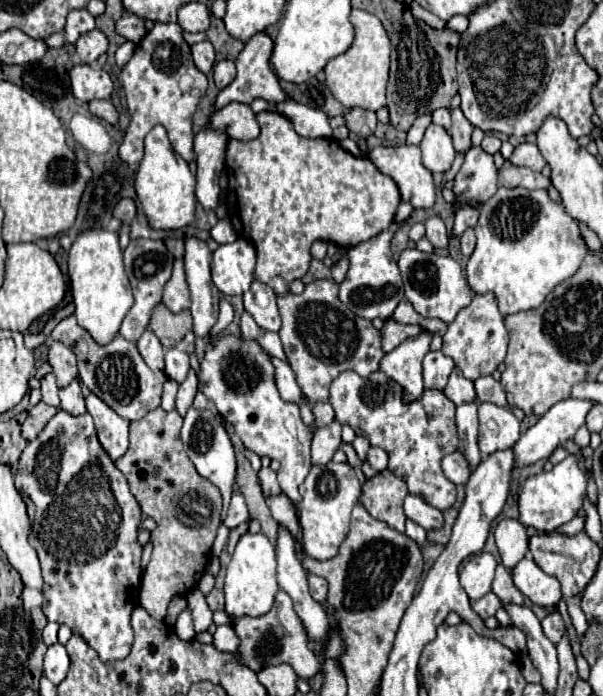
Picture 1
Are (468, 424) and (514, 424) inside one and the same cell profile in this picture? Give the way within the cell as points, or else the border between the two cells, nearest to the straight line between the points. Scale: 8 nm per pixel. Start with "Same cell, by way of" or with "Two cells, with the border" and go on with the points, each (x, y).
Two cells, with the border (479, 403), (479, 435), (477, 438), (477, 442), (478, 447), (480, 448), (481, 456), (483, 458)

